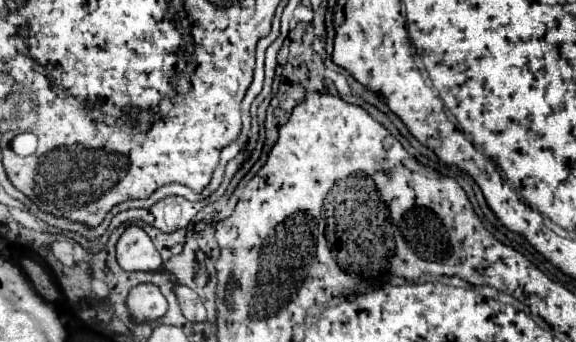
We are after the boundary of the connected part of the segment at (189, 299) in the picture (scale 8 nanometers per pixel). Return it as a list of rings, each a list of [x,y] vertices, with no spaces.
[[[175,282],[173,294],[177,296],[179,308],[181,308],[183,316],[189,322],[203,322],[205,320],[205,306],[203,306],[203,302],[201,302],[201,298],[197,296],[195,290],[191,290],[189,286],[183,286],[183,284]]]

